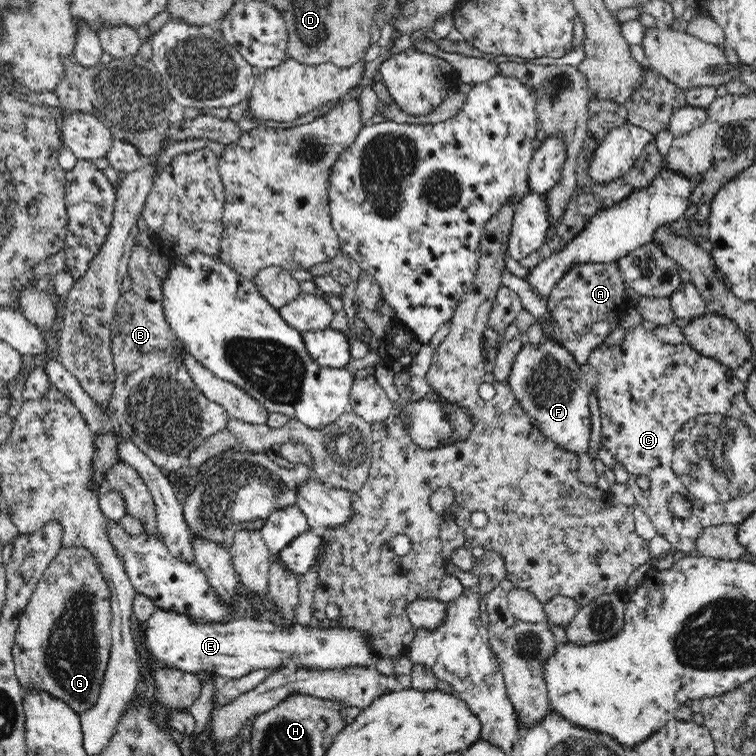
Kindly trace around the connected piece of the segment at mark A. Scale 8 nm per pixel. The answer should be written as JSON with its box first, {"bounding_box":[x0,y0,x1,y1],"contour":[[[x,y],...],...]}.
{"bounding_box":[538,261,628,365],"contour":[[[617,261],[614,262],[574,262],[560,278],[554,290],[547,296],[548,314],[538,321],[545,338],[572,353],[574,360],[583,365],[606,337],[618,327],[622,308],[628,299],[626,286]]]}

